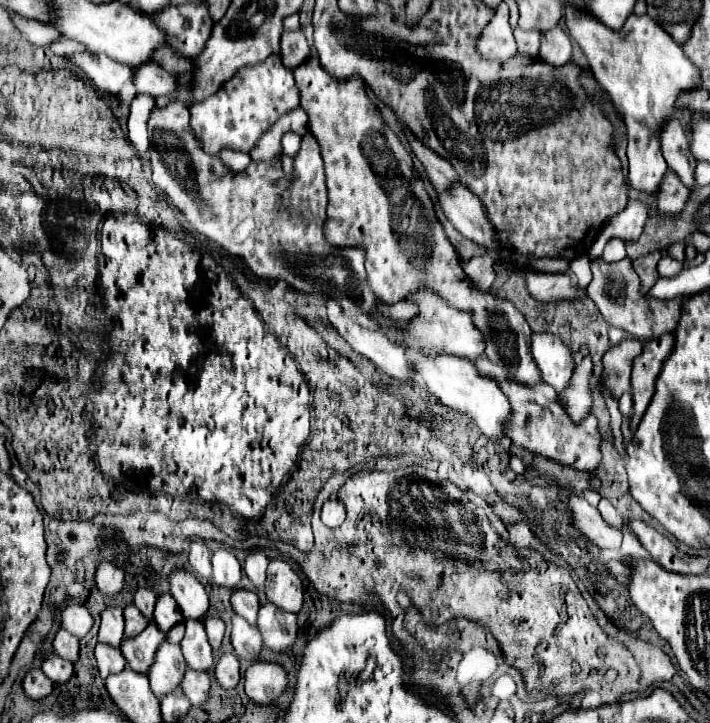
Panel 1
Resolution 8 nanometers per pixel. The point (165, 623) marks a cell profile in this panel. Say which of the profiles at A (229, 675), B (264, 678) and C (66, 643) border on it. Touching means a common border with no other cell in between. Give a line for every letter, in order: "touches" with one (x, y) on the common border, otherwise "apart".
A: apart
B: apart
C: apart

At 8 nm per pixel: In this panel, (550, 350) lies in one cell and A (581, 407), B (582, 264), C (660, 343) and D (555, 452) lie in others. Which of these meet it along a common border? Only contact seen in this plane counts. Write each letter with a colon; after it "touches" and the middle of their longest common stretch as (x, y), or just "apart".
A: touches (570, 378)
B: apart
C: apart
D: touches (550, 386)

